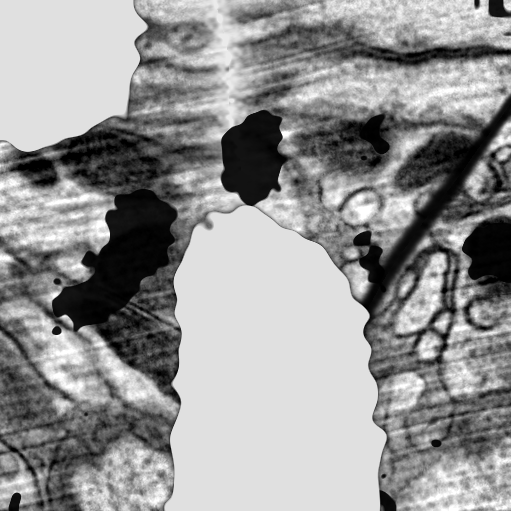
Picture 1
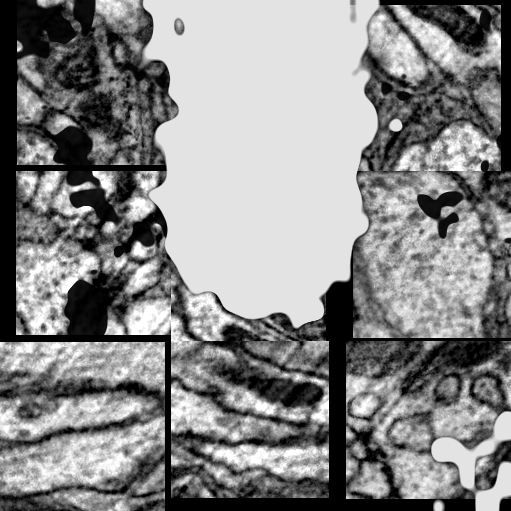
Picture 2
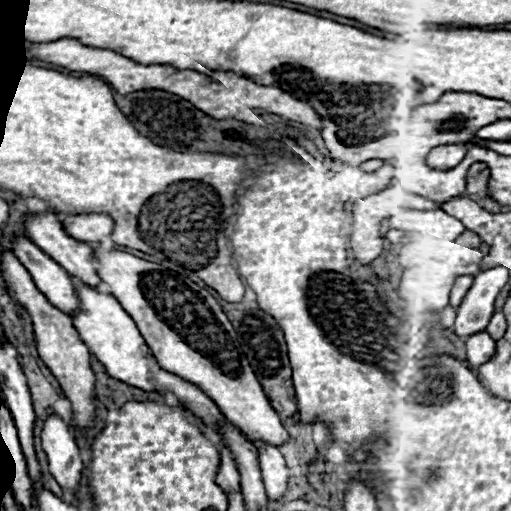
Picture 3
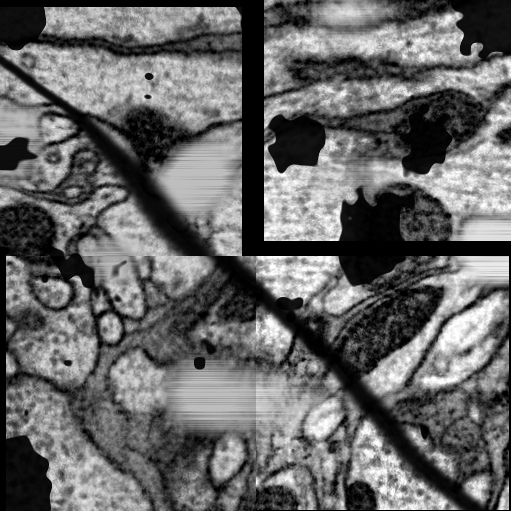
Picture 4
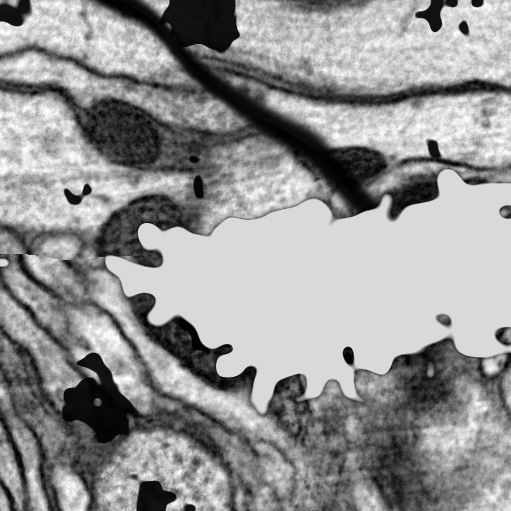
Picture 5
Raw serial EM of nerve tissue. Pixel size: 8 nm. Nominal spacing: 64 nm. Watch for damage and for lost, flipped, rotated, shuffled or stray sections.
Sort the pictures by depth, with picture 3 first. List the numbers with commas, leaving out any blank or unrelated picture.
3, 5, 4, 1, 2

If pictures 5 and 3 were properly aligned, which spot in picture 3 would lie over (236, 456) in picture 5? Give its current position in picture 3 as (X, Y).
(226, 435)

